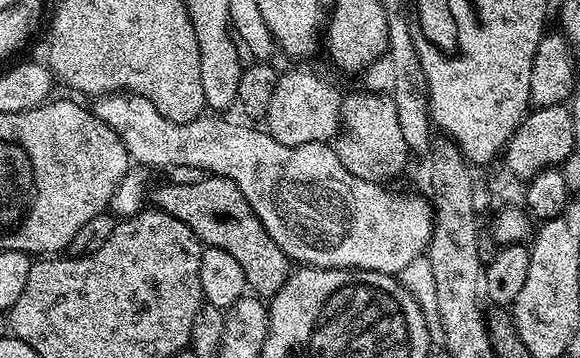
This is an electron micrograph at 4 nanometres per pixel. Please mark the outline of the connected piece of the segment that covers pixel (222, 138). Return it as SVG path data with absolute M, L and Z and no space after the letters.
M127 91L119 93L106 93L95 98L94 112L102 123L113 129L117 133L118 138L125 145L129 158L137 166L149 167L148 165L157 165L161 171L167 171L174 165L182 167L198 167L204 170L205 174L213 177L229 177L238 187L238 191L242 191L242 195L246 195L246 203L250 203L250 207L254 207L254 211L258 215L258 219L262 223L262 227L266 227L266 231L270 235L270 239L274 239L274 243L278 243L278 247L282 247L282 251L293 262L299 263L304 267L314 269L366 269L368 271L378 271L379 273L391 273L398 275L410 263L414 263L416 257L421 256L427 250L428 240L432 238L432 222L434 220L434 210L427 200L424 201L420 197L395 197L392 193L387 193L383 184L367 181L366 179L358 179L358 175L350 175L350 171L346 171L346 167L342 167L342 159L338 159L335 148L331 144L315 141L314 143L306 143L305 145L283 145L274 140L267 131L260 133L256 129L251 129L248 125L235 125L232 121L219 121L219 116L204 115L195 121L171 121L166 119L158 111L158 107L154 107L154 103L150 103L147 97L138 97Z

